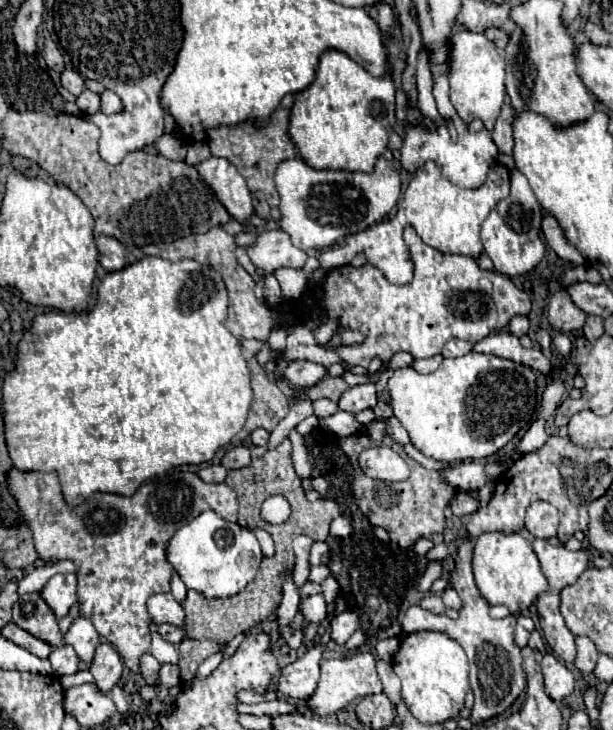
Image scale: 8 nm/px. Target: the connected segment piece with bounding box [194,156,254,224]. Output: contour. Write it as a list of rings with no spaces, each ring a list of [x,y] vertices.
[[[208,158],[194,166],[200,174],[200,178],[216,192],[228,214],[244,224],[254,216],[254,204],[252,194],[246,186],[246,180],[242,174],[224,158]]]

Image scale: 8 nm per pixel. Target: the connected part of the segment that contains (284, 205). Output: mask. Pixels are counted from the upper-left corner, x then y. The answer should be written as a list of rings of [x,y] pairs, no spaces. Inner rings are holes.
[[[302,158],[280,162],[276,170],[276,190],[280,194],[280,228],[290,234],[292,242],[304,252],[310,248],[324,250],[334,246],[340,238],[358,234],[368,226],[380,222],[400,198],[400,176],[392,162],[378,158],[374,172],[344,172],[344,170],[316,170]]]

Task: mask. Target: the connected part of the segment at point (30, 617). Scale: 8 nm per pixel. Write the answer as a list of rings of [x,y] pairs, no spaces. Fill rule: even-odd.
[[[38,592],[24,594],[16,600],[12,618],[14,618],[14,624],[28,630],[36,638],[42,638],[52,646],[64,644],[54,612]]]

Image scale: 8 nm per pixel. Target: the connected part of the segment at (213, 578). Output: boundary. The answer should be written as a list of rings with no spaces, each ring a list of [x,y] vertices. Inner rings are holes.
[[[212,510],[202,512],[190,524],[182,526],[168,542],[168,562],[182,576],[184,584],[206,598],[226,598],[244,590],[256,576],[262,562],[262,550],[256,536],[240,524],[230,524]]]

